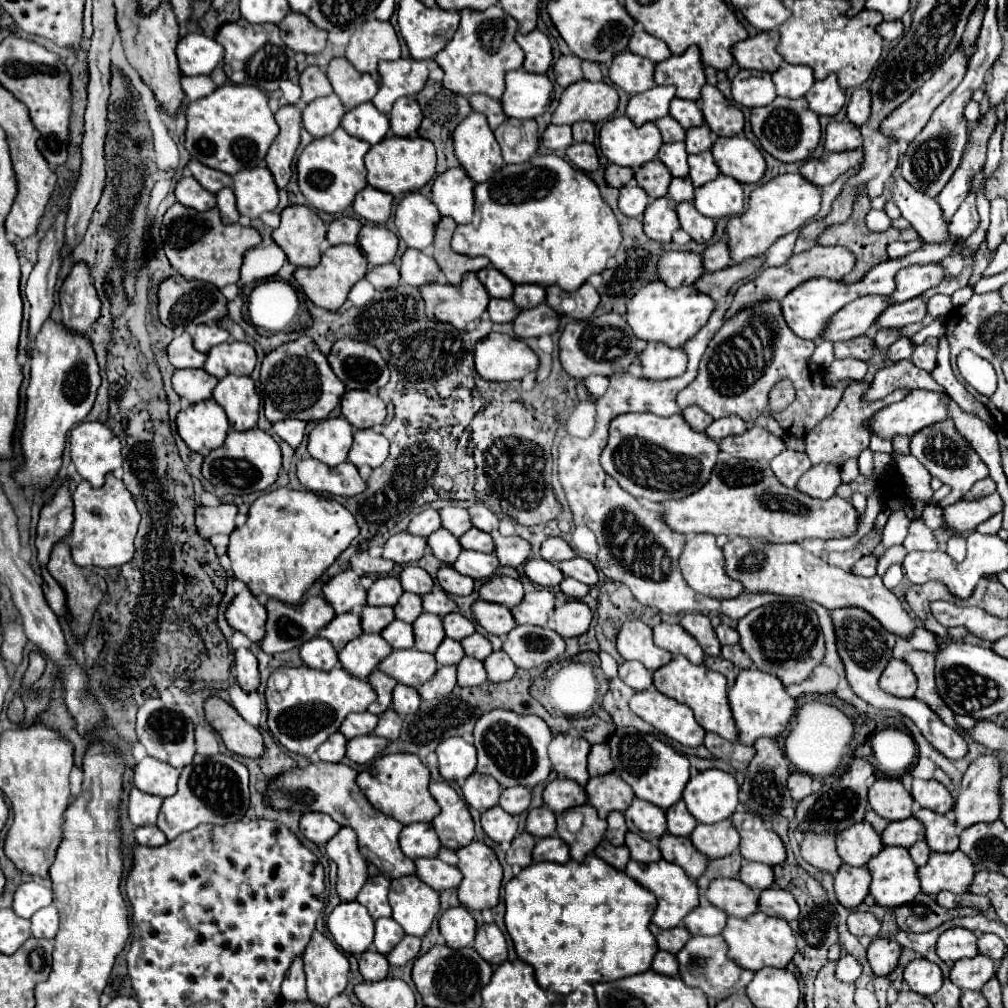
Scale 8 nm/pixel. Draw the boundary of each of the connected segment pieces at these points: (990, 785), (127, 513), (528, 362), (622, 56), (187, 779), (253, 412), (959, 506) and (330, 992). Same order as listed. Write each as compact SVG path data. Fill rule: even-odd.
M992 755L978 757L968 765L966 773L962 775L960 789L958 789L958 795L954 799L954 807L952 807L952 811L956 813L954 821L960 829L966 829L966 827L982 823L982 821L990 823L990 821L998 819L998 781L1000 779L1002 779L1000 761Z
M112 473L106 475L106 483L100 489L92 489L86 481L80 481L74 499L74 525L68 535L68 545L72 549L74 563L80 567L118 567L132 559L134 537L140 523L140 513L134 505L130 491Z
M490 333L476 343L474 365L486 381L504 383L504 379L512 377L516 381L536 371L538 357L524 341L502 333Z
M630 51L618 53L610 65L610 81L628 95L648 91L654 87L654 63Z
M196 755L190 765L186 765L180 773L178 793L164 799L158 827L164 831L168 839L176 839L180 833L186 833L200 823L216 823L226 825L240 821L250 805L250 791L248 791L248 769L228 755L214 755L204 757Z
M226 375L214 387L212 399L224 407L232 429L246 431L256 427L260 397L250 377Z
M992 493L990 497L978 499L978 501L956 501L948 505L942 513L942 527L952 533L964 533L974 531L980 523L990 519L994 513L1002 511L1002 499L998 493Z
M314 931L304 951L308 999L314 1005L328 1007L330 999L346 989L348 971L346 955L326 935Z

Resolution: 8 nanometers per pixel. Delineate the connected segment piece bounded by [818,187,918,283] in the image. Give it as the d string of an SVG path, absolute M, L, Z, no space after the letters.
M858 189L860 193L858 193L858 199L854 201L854 209L852 209L852 215L850 215L850 219L846 221L846 223L840 223L840 225L832 225L832 227L828 227L828 229L824 229L822 231L822 235L818 237L818 245L842 245L842 247L846 247L846 249L850 249L852 253L854 253L854 257L856 257L856 265L854 265L854 269L846 275L846 277L842 277L842 281L844 283L856 283L856 281L860 281L874 265L878 265L878 263L882 263L882 261L886 261L888 259L888 253L886 253L886 245L888 243L892 243L892 241L912 241L912 239L918 239L918 235L916 235L916 231L914 229L908 229L908 231L898 231L898 229L894 229L894 227L890 227L888 231L882 231L882 233L874 233L874 231L868 231L868 227L866 227L866 223L864 223L864 217L866 217L866 213L868 213L868 197L866 197L866 189Z

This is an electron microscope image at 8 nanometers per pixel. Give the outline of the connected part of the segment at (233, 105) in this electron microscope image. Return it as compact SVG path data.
M222 85L186 109L186 149L192 159L234 175L242 169L262 167L264 157L278 135L278 125L268 107L268 97L258 87Z

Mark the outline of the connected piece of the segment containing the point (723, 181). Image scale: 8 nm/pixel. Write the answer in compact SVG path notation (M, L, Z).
M720 173L714 181L708 181L696 189L694 205L704 217L710 219L738 215L744 209L742 185L734 177Z

